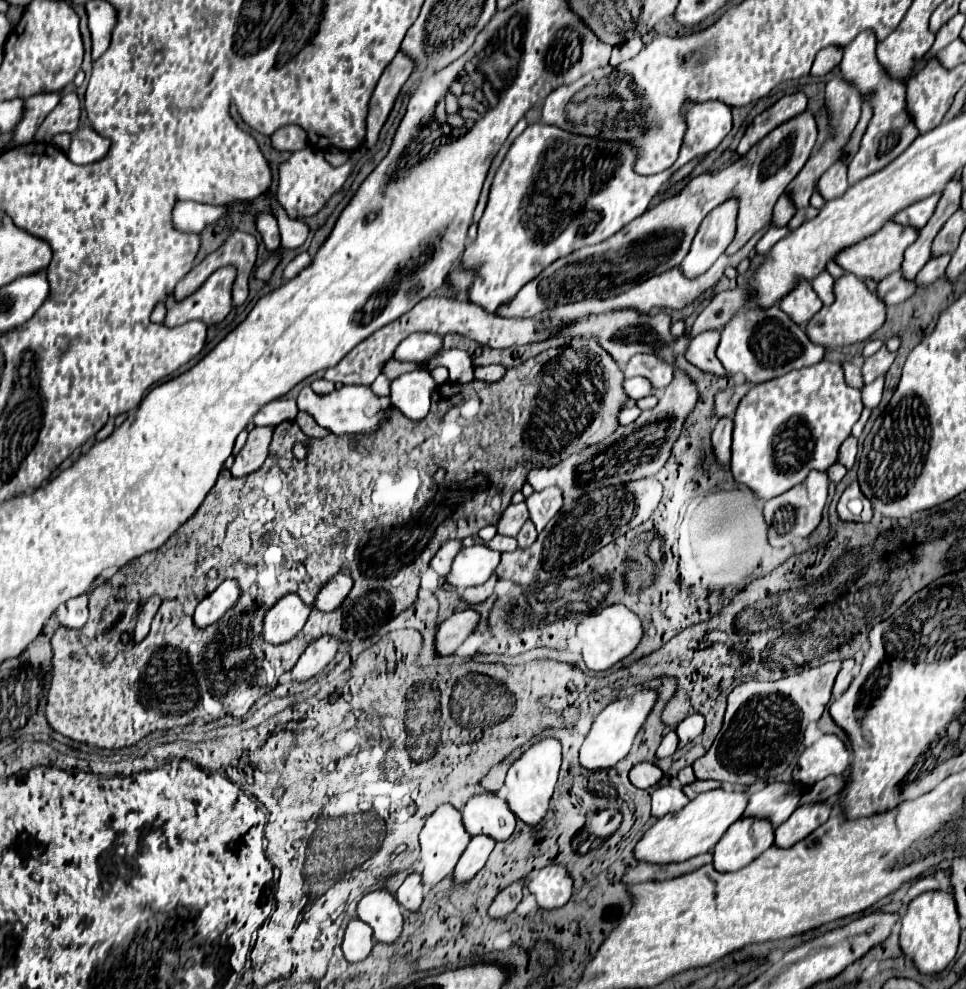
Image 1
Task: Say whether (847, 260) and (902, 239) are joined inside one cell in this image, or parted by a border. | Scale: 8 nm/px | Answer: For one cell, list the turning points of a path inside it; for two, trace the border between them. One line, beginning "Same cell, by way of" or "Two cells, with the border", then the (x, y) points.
Same cell, by way of (879, 261)

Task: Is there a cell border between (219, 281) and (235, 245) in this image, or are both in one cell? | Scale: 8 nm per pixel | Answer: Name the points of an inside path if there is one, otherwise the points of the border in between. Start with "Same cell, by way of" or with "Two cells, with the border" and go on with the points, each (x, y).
Two cells, with the border (185, 300), (188, 296), (192, 296), (194, 292), (197, 292), (214, 272), (217, 272), (224, 266), (232, 265), (237, 270), (232, 292), (233, 306)

